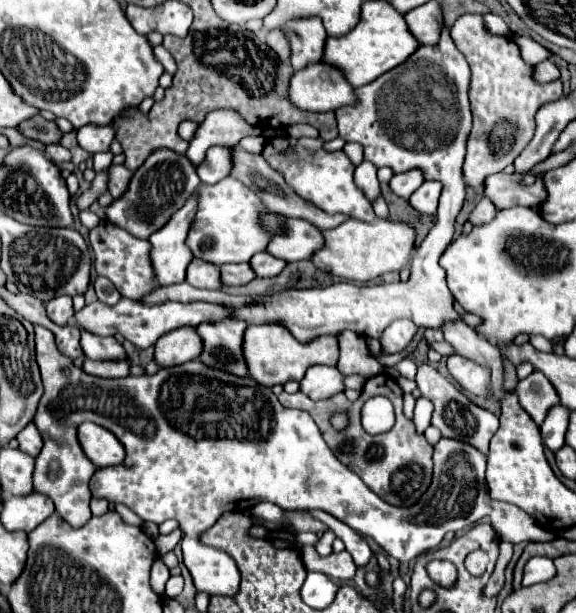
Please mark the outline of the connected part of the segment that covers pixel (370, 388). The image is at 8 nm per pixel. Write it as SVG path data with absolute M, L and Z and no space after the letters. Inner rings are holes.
M387 373L375 375L371 379L367 379L367 383L363 385L363 391L359 395L357 401L349 401L343 393L327 399L327 401L309 401L309 397L305 397L303 393L281 393L279 401L283 407L297 407L303 411L309 411L313 421L317 423L317 427L321 429L323 439L327 441L329 449L337 455L337 459L341 463L345 463L351 471L355 471L363 483L377 493L383 501L387 501L389 505L395 507L409 507L415 505L421 495L429 489L431 485L431 477L433 477L433 447L427 443L427 439L423 435L417 433L413 421L409 421L403 415L403 391L397 385L397 381L393 377L389 377ZM375 395L383 395L389 397L391 403L395 405L395 415L397 415L397 423L391 431L383 433L383 435L369 435L361 423L359 423L359 411L363 407L363 403L369 397ZM335 413L347 413L349 415L349 425L343 431L335 431L335 427L329 423L329 419Z

